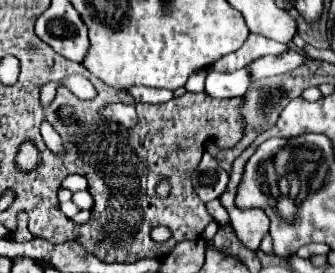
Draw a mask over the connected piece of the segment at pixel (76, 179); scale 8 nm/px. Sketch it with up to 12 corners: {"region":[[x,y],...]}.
{"region":[[71,174],[61,186],[75,193],[87,189],[84,176]]}

